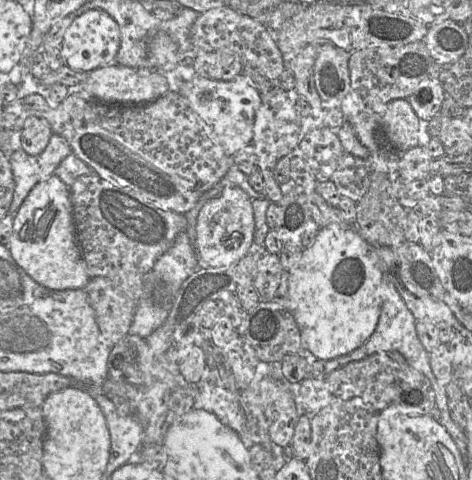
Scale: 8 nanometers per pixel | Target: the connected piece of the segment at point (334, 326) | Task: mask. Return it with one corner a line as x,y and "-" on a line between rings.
332,223
320,228
313,243
310,246
303,248
301,258
293,266
293,268
286,273
288,273
288,310
293,315
300,330
303,348
311,353
315,358
322,361
328,361
347,355
362,346
371,337
381,314
381,290
379,285
383,278
383,271
381,270
381,264
374,252
373,246
362,238
353,224
338,225
336,223

